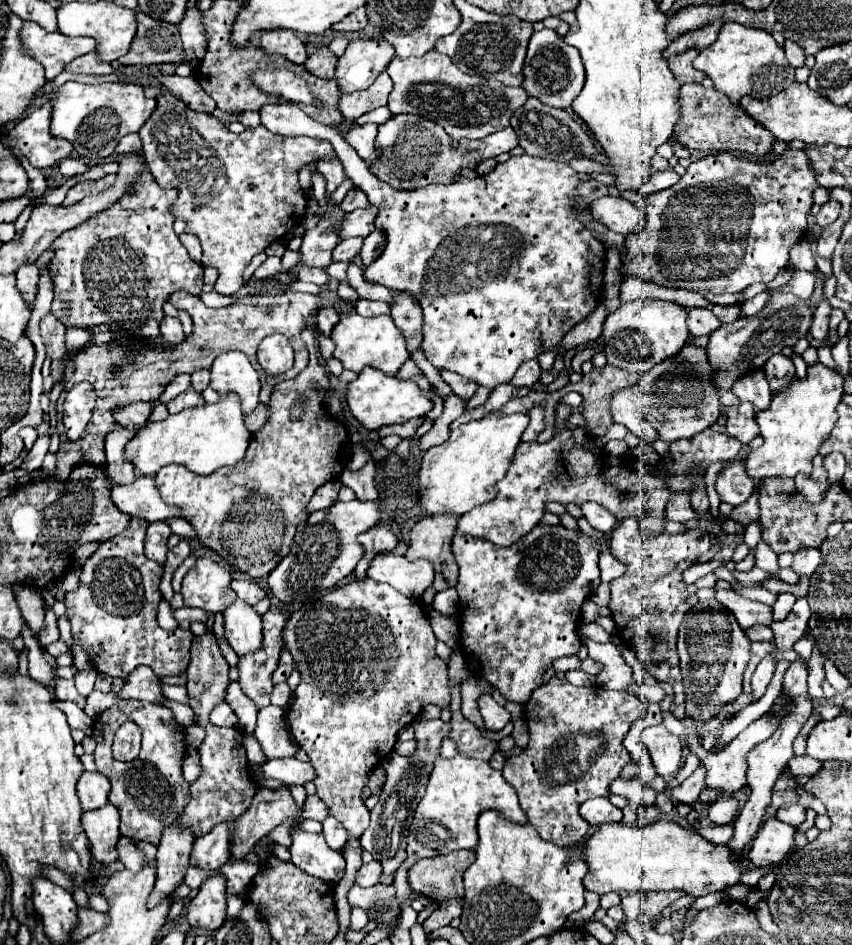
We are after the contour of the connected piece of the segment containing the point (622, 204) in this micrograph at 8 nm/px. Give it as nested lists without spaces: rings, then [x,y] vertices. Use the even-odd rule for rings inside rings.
[[[602,196],[590,204],[590,214],[594,220],[622,236],[642,226],[642,210],[624,198]]]

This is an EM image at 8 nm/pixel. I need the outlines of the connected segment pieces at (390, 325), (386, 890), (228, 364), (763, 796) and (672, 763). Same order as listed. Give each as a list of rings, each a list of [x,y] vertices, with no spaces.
[[[350,312],[334,326],[332,340],[336,344],[334,358],[338,358],[344,364],[344,368],[354,372],[360,372],[364,366],[372,366],[384,370],[384,374],[394,376],[400,370],[400,366],[410,358],[410,352],[406,348],[406,338],[396,328],[392,316],[364,318],[356,312]]]
[[[354,884],[348,892],[348,904],[350,906],[360,906],[370,920],[376,920],[378,926],[384,922],[392,920],[398,914],[396,904],[392,902],[394,898],[394,886],[388,884],[376,884],[370,888],[362,888]]]
[[[222,352],[210,368],[210,386],[218,394],[236,392],[242,398],[244,414],[250,414],[260,398],[260,374],[242,352]]]
[[[802,694],[800,698],[794,698],[794,710],[782,718],[780,722],[780,728],[766,740],[766,742],[760,742],[758,746],[754,746],[748,756],[746,756],[746,762],[748,762],[748,770],[746,770],[746,778],[748,778],[748,788],[750,788],[750,796],[748,796],[748,802],[744,804],[740,816],[736,818],[734,822],[734,838],[730,840],[732,846],[742,852],[754,838],[754,834],[758,832],[760,828],[760,822],[766,814],[766,808],[770,804],[770,796],[772,796],[772,786],[774,782],[778,780],[778,776],[782,774],[786,762],[794,756],[794,750],[792,750],[792,742],[794,738],[798,736],[798,732],[802,730],[802,726],[806,724],[806,720],[810,718],[810,696],[808,694]]]
[[[662,724],[646,728],[642,732],[642,742],[652,756],[656,772],[662,778],[672,778],[680,770],[682,742],[678,736],[670,734]]]

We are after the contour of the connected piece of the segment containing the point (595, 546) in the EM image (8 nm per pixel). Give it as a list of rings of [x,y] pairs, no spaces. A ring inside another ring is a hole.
[[[544,524],[534,526],[508,548],[498,548],[492,542],[474,536],[454,536],[452,552],[460,566],[456,590],[460,594],[458,618],[462,654],[478,674],[490,678],[488,682],[498,688],[506,700],[526,704],[532,692],[554,676],[554,670],[548,670],[548,664],[552,666],[552,662],[562,656],[574,656],[582,646],[576,618],[580,622],[582,604],[600,586],[600,544],[600,540],[590,538],[584,532]]]

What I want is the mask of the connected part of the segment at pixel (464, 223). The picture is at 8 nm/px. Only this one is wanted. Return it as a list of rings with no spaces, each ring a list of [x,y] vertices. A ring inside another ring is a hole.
[[[288,102],[286,104],[268,104],[268,106],[262,108],[260,116],[262,116],[262,126],[266,126],[274,134],[280,134],[280,136],[310,136],[310,138],[318,138],[318,140],[328,140],[332,144],[334,152],[338,154],[340,162],[344,164],[346,174],[352,178],[354,186],[358,186],[368,196],[370,204],[378,206],[380,212],[378,212],[376,228],[382,230],[382,232],[386,232],[388,240],[386,240],[386,248],[384,248],[382,256],[364,270],[364,278],[370,280],[370,282],[382,284],[386,288],[392,288],[392,290],[410,292],[416,298],[416,302],[420,304],[422,314],[424,314],[424,326],[422,326],[424,328],[424,342],[422,342],[422,350],[424,350],[428,362],[432,366],[436,366],[438,370],[442,370],[442,368],[452,370],[452,372],[460,374],[462,378],[472,380],[478,386],[484,386],[488,390],[494,390],[500,384],[510,384],[510,380],[514,378],[518,366],[524,360],[536,358],[538,354],[542,354],[546,350],[552,350],[564,338],[564,334],[572,326],[576,326],[582,318],[586,318],[596,308],[596,304],[600,300],[600,294],[602,294],[602,272],[604,272],[606,248],[604,248],[604,244],[600,240],[596,240],[592,236],[592,230],[580,220],[580,214],[574,212],[576,198],[572,196],[572,192],[580,186],[582,180],[580,180],[580,176],[568,164],[560,164],[560,162],[554,162],[550,158],[544,160],[544,158],[534,158],[534,156],[522,154],[522,156],[506,160],[504,164],[498,164],[486,176],[478,176],[478,178],[462,178],[462,176],[458,176],[450,184],[428,184],[428,186],[416,188],[416,190],[396,190],[390,184],[378,180],[366,168],[366,164],[358,158],[356,150],[338,134],[338,130],[334,126],[326,126],[326,124],[314,120],[312,116],[308,116],[306,112],[302,112],[298,106],[288,104]]]

